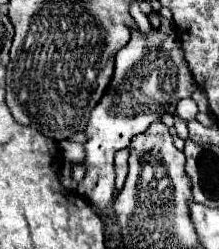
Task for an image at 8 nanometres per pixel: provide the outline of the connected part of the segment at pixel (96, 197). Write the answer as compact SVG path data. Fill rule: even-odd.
M132 29L128 45L116 53L112 81L104 91L100 103L92 109L88 125L84 129L84 135L88 137L84 143L86 157L84 161L68 161L70 167L82 165L86 169L86 177L78 183L78 195L84 197L92 207L100 211L112 211L116 177L114 153L128 147L130 139L138 133L144 133L150 123L160 121L166 113L174 113L176 103L184 97L190 97L196 89L188 63L180 57L180 53L184 57L178 37L162 37L156 29L152 29L150 33Z

